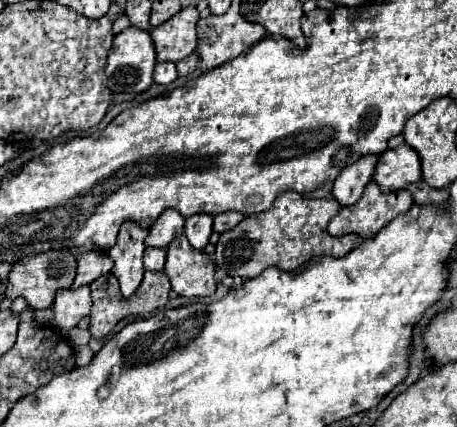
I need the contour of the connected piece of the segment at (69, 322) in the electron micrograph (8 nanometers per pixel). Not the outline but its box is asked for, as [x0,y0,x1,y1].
[53,286,91,332]

